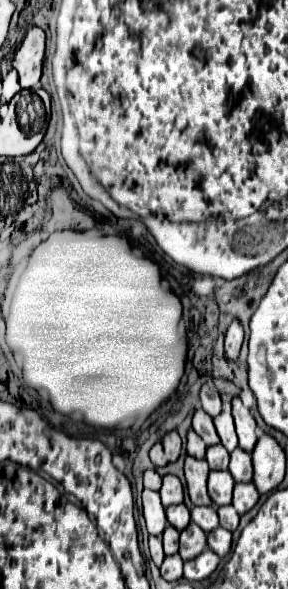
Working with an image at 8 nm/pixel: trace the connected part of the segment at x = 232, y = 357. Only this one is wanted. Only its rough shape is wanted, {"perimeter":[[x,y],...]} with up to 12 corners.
{"perimeter":[[233,321],[225,335],[225,357],[239,359],[243,329]]}

